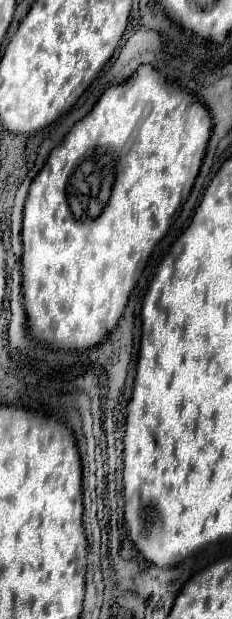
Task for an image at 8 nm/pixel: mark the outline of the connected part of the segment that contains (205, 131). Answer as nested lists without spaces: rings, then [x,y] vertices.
[[[141,65],[125,83],[109,87],[99,97],[95,107],[81,121],[77,121],[71,127],[71,131],[65,135],[65,139],[51,151],[43,169],[39,171],[39,175],[33,179],[29,187],[25,215],[23,215],[23,297],[25,297],[29,327],[31,327],[29,331],[33,339],[53,349],[89,349],[111,333],[111,329],[121,319],[129,293],[133,285],[138,282],[153,247],[165,237],[171,217],[191,193],[191,187],[195,183],[195,177],[199,173],[211,137],[211,125],[213,121],[205,103],[201,103],[195,95],[189,95],[185,89],[177,87],[173,81],[161,77],[159,71],[153,69],[151,65]]]

